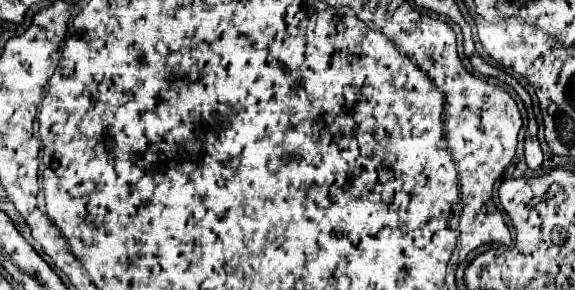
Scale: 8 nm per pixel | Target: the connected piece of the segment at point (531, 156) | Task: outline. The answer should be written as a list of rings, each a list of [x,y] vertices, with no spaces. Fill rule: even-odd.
[[[528,113],[528,129],[526,129],[526,141],[524,141],[524,151],[526,151],[526,163],[530,169],[538,169],[540,163],[542,163],[542,149],[540,149],[540,143],[538,143],[538,137],[536,137],[536,119],[534,119],[534,113],[530,115]]]

